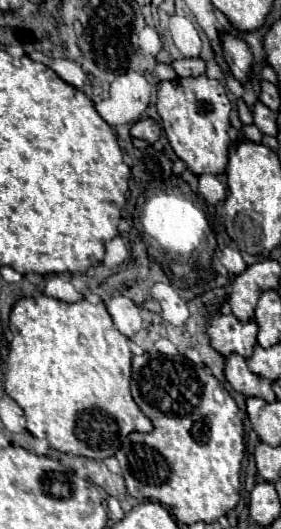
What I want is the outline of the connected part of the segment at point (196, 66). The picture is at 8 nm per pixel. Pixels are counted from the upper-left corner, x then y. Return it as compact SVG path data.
M177 59L173 61L173 69L179 77L199 77L205 75L205 61L203 59Z

